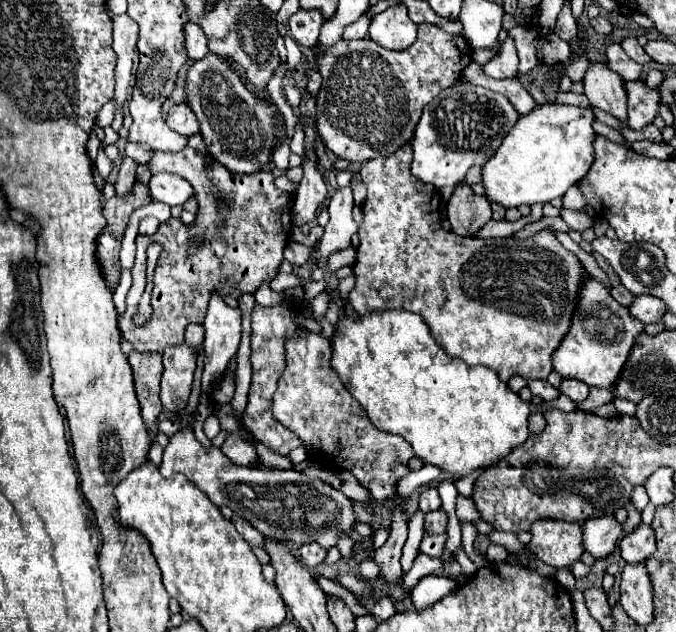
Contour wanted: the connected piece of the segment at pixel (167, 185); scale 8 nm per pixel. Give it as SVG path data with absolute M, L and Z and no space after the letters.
M169 173L153 175L149 181L149 191L155 201L163 201L167 205L183 205L191 197L195 197L191 183L173 173L171 175Z

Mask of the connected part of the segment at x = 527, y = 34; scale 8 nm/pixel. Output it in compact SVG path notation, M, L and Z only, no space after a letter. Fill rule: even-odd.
M517 25L509 31L509 37L515 41L515 47L521 59L519 71L525 75L529 69L535 67L535 43L537 43L535 29L527 25Z

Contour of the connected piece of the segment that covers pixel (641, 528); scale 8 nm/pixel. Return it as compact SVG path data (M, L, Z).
M639 523L631 533L627 533L621 541L621 557L627 563L645 561L655 551L655 531L651 525Z

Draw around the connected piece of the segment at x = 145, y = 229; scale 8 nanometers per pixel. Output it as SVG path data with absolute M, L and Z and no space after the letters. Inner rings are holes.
M145 217L145 219L141 219L138 231L140 234L151 236L157 229L159 229L159 221L155 217Z

